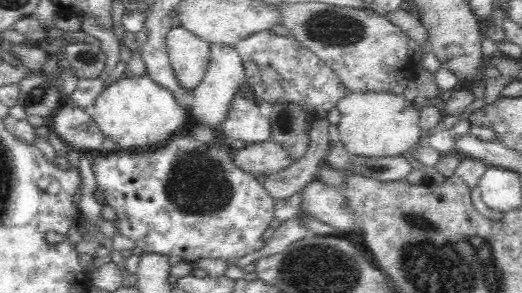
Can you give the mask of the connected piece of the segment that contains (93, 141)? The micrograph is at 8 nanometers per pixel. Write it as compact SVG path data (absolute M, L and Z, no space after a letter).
M68 100L54 114L51 129L65 145L88 154L100 151L105 138L90 114Z

